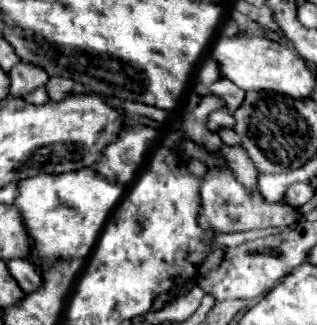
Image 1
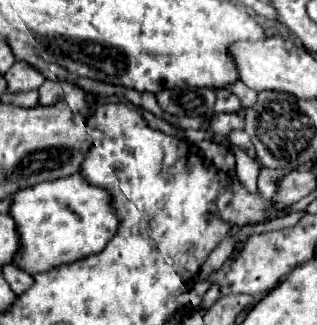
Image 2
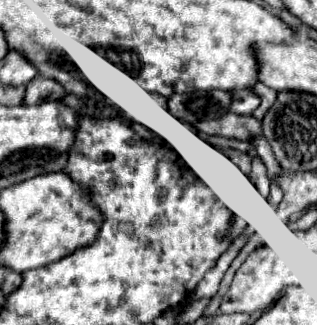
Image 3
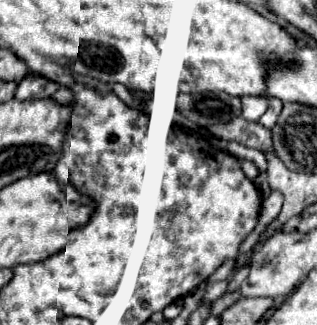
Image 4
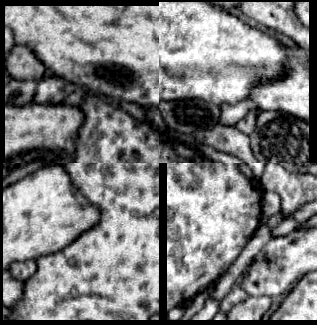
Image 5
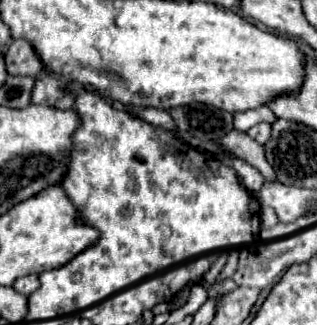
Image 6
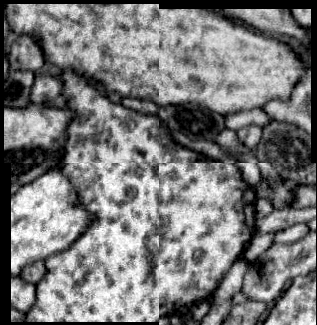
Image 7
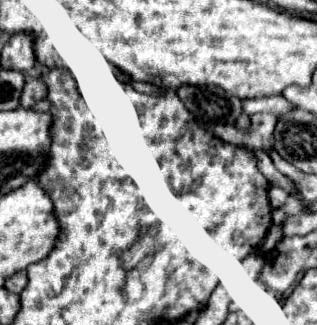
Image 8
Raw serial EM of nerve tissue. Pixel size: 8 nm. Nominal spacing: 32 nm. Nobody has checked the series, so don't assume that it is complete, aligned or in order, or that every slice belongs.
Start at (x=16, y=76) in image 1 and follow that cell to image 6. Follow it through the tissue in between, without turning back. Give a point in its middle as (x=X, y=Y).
(x=22, y=60)

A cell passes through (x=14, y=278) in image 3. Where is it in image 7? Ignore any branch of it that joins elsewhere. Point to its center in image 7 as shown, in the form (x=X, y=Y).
(x=33, y=274)

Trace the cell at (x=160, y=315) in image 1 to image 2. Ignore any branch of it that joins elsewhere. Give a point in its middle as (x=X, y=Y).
(x=194, y=323)

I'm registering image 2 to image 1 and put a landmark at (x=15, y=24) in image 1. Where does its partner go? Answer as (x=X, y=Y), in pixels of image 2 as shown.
(x=14, y=30)

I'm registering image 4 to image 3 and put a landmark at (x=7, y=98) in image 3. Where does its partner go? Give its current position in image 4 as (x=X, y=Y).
(x=0, y=93)

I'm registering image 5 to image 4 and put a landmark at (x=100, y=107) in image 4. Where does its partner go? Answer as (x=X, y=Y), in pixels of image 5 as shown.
(x=112, y=124)

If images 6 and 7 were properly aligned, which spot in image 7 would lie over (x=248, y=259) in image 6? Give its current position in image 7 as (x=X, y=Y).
(x=252, y=272)

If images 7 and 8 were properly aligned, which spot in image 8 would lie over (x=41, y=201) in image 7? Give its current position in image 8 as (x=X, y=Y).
(x=22, y=211)

